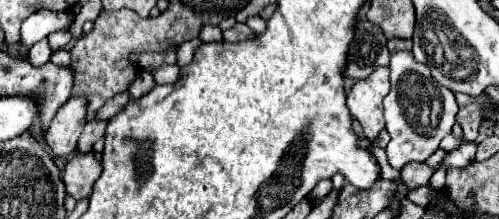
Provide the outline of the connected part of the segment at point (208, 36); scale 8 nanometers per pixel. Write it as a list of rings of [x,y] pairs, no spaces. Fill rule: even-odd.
[[[205,25],[199,33],[199,39],[203,43],[223,43],[223,33],[219,27],[213,27],[213,25]]]

